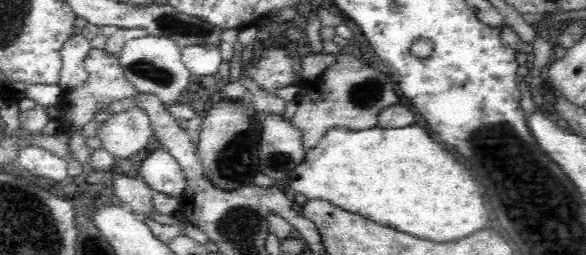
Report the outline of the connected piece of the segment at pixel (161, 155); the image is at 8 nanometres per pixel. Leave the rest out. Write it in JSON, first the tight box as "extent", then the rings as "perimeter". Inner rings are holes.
{"extent":[139,144,187,198],"perimeter":[[[160,144],[149,151],[139,171],[152,190],[172,198],[180,198],[184,194],[187,177],[176,158]]]}

